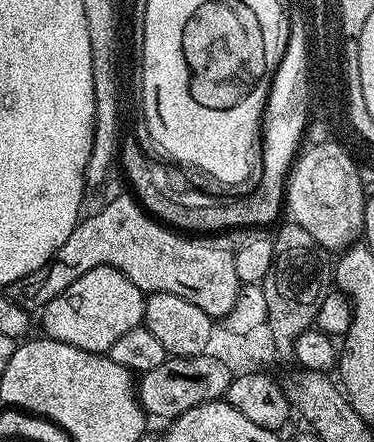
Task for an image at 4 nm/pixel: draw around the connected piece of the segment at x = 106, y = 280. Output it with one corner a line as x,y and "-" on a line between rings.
101,265
97,269
89,269
85,277
77,277
65,293
53,297
53,301
42,308
42,334
82,351
102,355
113,345
113,341
117,341
117,337
125,337
129,329
140,326
144,313
145,292
133,285
125,273
109,265

